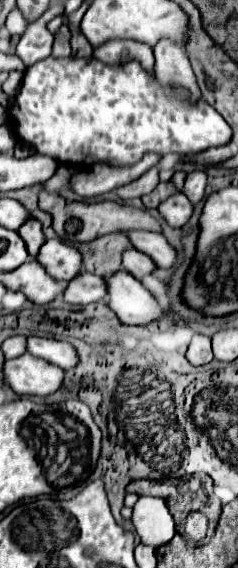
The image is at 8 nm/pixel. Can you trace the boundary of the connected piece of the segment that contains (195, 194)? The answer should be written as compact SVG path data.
M197 169L197 171L193 171L193 173L187 175L183 193L189 197L189 201L193 205L199 203L205 197L205 189L207 189L207 175L205 175L205 171Z

